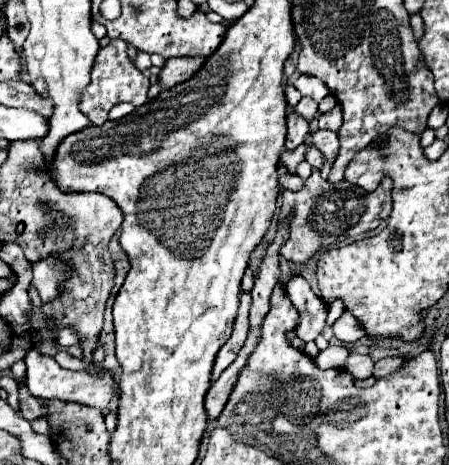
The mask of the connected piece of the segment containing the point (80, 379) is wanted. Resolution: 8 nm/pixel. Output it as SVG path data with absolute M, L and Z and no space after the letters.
M29 347L23 357L27 365L27 389L33 397L39 399L61 399L61 401L73 401L83 403L97 409L107 409L111 397L113 397L113 373L103 371L99 375L89 375L87 371L69 371L59 367L59 363L53 357L45 357L35 347Z

